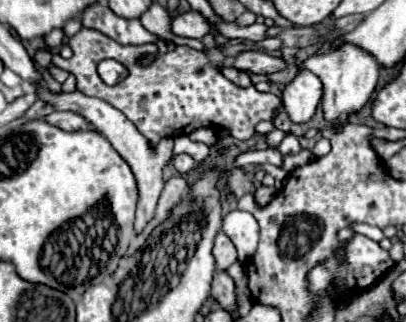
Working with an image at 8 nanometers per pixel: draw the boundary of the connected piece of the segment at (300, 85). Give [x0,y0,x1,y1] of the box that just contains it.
[283,67,323,123]

